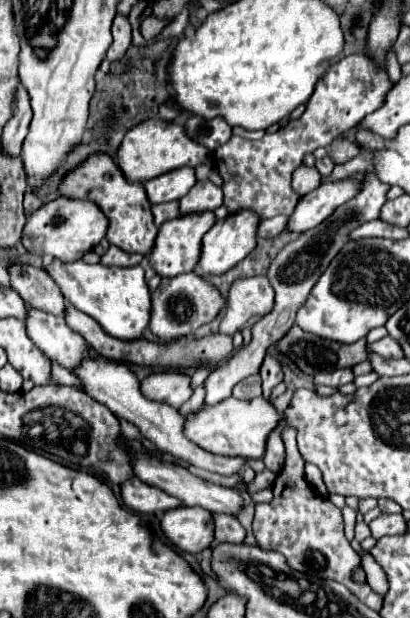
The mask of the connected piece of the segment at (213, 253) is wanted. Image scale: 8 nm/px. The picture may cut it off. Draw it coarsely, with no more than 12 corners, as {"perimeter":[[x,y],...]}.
{"perimeter":[[254,210],[218,220],[202,242],[200,268],[224,274],[256,248]]}

